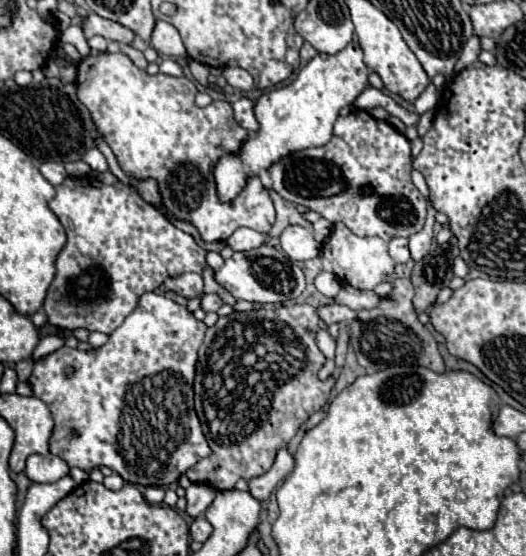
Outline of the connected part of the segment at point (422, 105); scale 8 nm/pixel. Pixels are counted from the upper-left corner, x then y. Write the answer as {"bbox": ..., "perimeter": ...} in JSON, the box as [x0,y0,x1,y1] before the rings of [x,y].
{"bbox":[415,88,437,116],"perimeter":[[[427,88],[417,100],[415,100],[415,112],[421,116],[427,110],[433,110],[437,106],[437,90],[435,88]]]}

